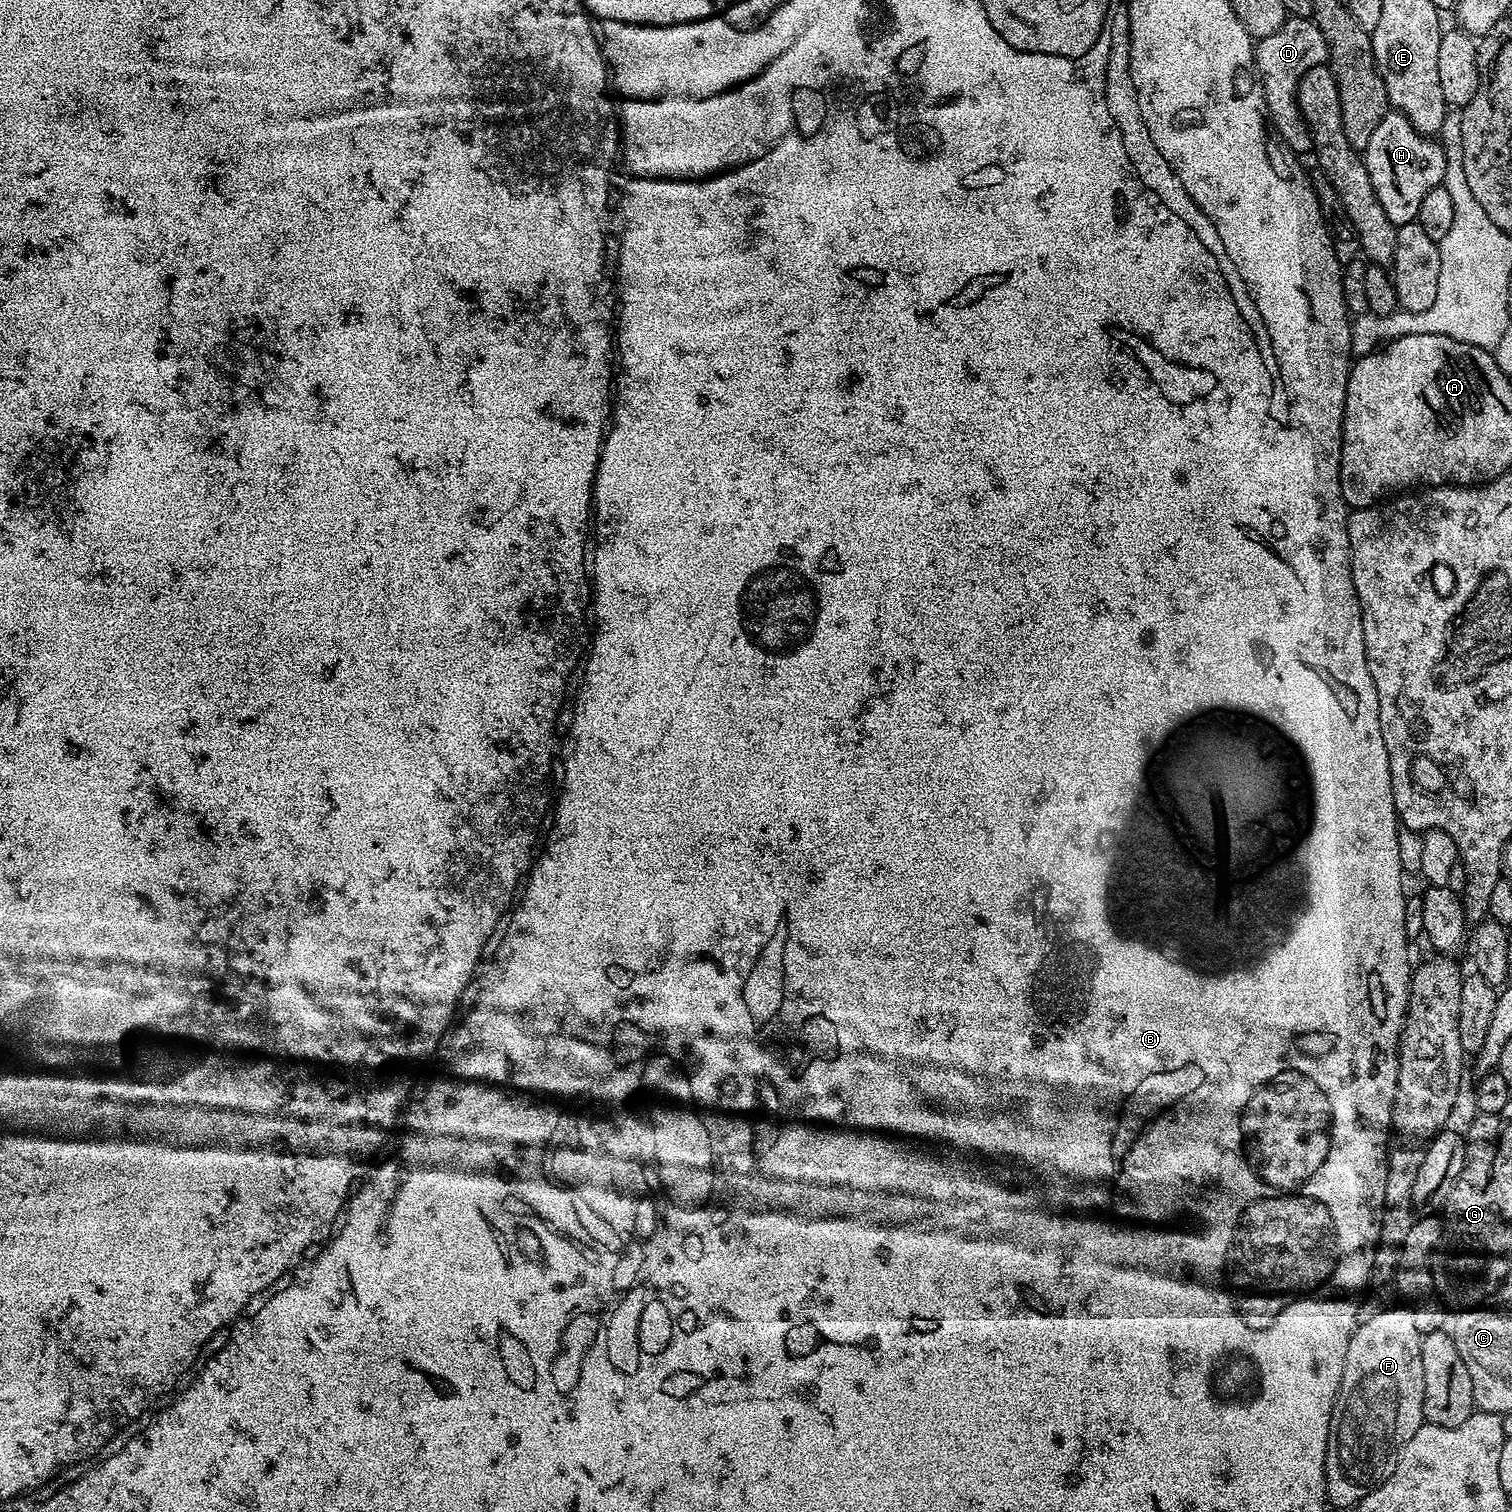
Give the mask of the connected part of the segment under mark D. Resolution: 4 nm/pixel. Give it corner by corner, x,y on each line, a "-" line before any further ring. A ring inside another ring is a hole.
1293,16
1274,34
1263,37
1254,48
1254,67
1264,89
1264,107
1279,143
1289,153
1313,151
1312,135
1296,101
1298,82
1306,70
1319,64
1328,64
1328,43
1311,18

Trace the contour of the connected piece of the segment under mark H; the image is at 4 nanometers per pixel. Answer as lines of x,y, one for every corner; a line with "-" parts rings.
1389,110
1382,122
1378,122
1362,155
1370,174
1370,186
1374,186
1374,194
1378,194
1382,210
1386,210
1386,218
1390,218
1390,222
1397,226
1413,223
1422,206
1422,198
1426,198
1430,190
1443,185
1446,174
1443,144
1439,139
1423,136
1421,132
1414,130
1409,120
1395,110

